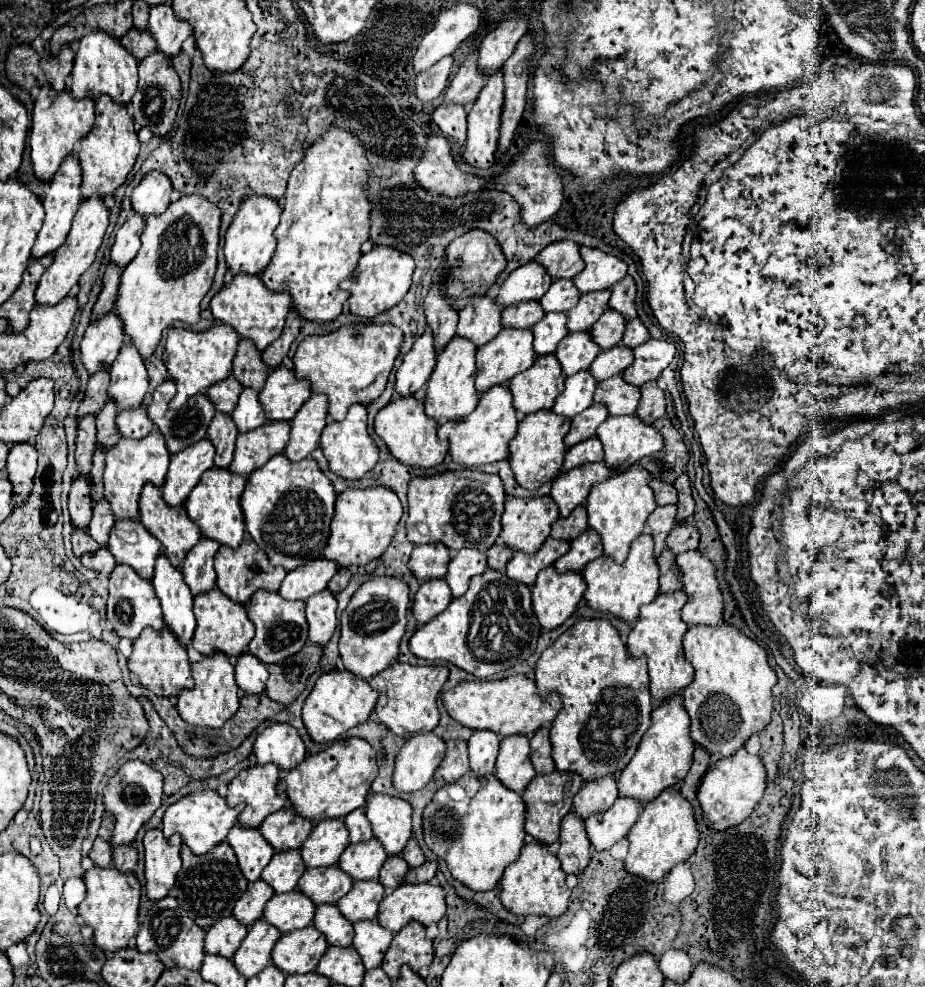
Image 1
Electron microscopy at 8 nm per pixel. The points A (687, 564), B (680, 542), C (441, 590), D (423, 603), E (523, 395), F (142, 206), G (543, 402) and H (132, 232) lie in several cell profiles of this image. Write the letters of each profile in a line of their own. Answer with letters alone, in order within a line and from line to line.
A
B
C D
E G
F
H

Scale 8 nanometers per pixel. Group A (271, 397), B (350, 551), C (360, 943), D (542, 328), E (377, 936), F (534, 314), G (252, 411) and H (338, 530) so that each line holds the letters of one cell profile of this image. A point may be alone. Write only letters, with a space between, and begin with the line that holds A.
A
B H
C E
D
F
G

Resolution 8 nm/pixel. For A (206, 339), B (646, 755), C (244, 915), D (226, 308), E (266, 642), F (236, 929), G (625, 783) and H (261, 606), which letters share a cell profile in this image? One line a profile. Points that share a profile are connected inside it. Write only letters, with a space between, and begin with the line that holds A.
A
B G
C
D
E H
F

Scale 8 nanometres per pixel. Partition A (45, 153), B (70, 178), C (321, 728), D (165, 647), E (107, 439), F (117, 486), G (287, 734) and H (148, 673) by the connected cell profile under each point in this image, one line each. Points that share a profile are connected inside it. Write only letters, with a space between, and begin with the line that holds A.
A
B
C
D H
E
F
G

